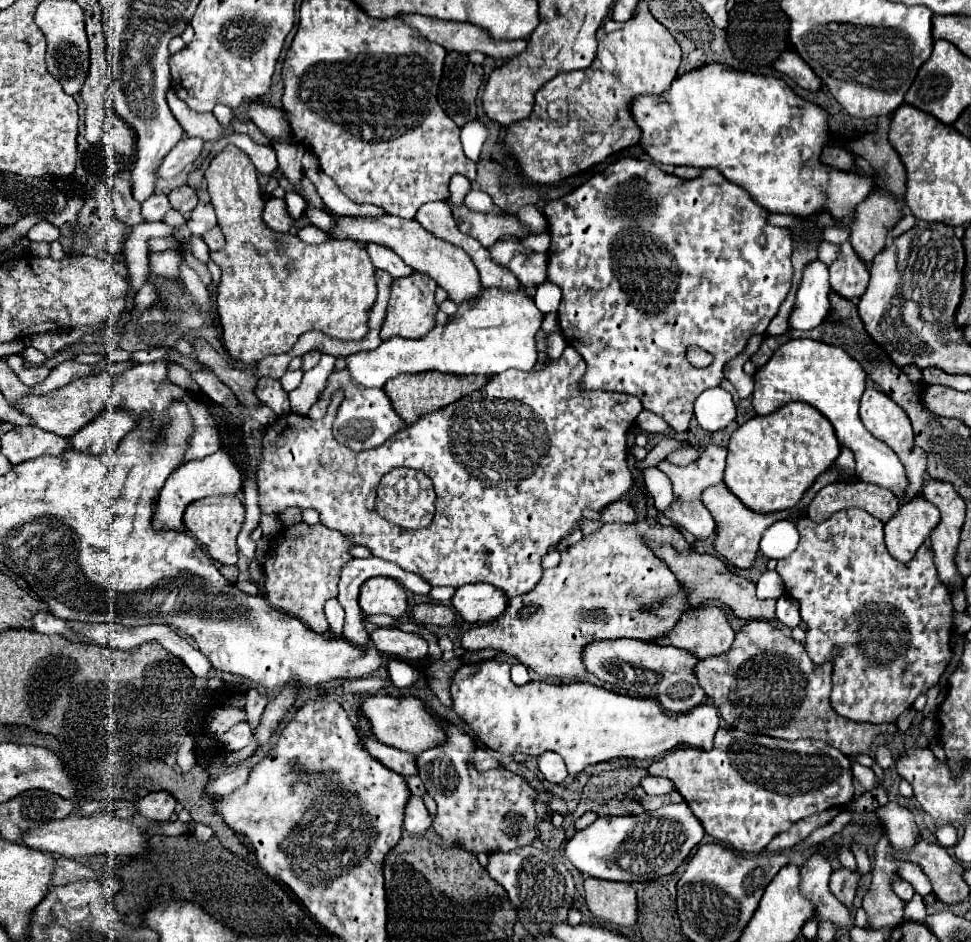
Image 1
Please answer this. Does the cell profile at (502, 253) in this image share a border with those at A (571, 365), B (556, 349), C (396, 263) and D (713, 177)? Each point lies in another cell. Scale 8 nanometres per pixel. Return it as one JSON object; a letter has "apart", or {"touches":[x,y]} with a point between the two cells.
{"A":"apart","B":"apart","C":"apart","D":{"touches":[547,265]}}

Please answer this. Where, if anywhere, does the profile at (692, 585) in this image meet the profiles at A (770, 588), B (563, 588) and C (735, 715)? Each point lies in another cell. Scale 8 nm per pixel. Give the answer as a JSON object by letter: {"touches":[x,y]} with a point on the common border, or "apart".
{"A":{"touches":[762,598]},"B":{"touches":[669,565]},"C":{"touches":[759,618]}}

